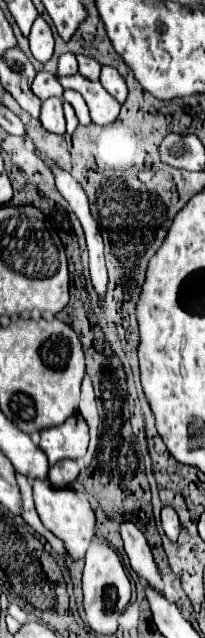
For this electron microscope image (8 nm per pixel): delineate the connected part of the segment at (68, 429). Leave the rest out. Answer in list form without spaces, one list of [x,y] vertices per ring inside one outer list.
[[[73,414],[61,426],[41,430],[39,446],[47,454],[49,464],[63,458],[79,460],[85,456],[89,446],[89,426],[81,414]]]

